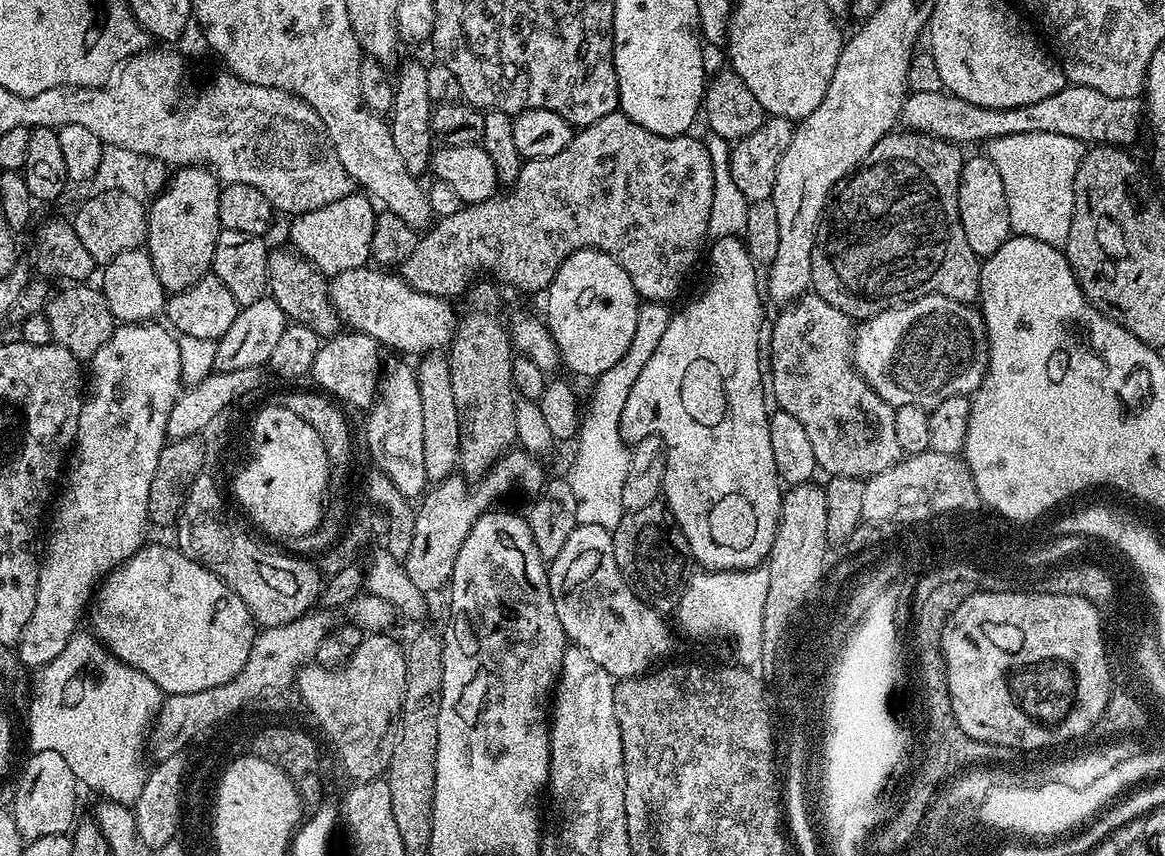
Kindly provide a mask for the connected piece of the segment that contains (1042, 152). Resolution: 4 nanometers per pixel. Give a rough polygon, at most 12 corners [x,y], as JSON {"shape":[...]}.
{"shape":[[987,141],[1011,231],[1062,248],[1083,143]]}

